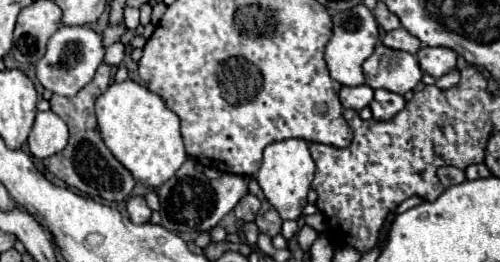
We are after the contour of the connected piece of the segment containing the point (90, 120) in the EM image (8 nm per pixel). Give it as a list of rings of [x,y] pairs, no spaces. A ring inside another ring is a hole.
[[[102,63],[96,69],[94,79],[86,87],[82,87],[74,97],[52,95],[50,109],[54,109],[54,113],[60,115],[66,121],[66,125],[70,129],[70,139],[68,139],[68,147],[64,151],[44,159],[42,163],[50,173],[54,173],[62,181],[66,181],[70,187],[90,195],[92,199],[102,197],[104,201],[122,201],[122,199],[126,199],[130,195],[130,191],[136,185],[136,181],[114,159],[110,149],[104,145],[102,137],[100,137],[100,131],[98,131],[96,115],[94,115],[94,101],[108,89],[108,85],[110,85],[110,67]]]

